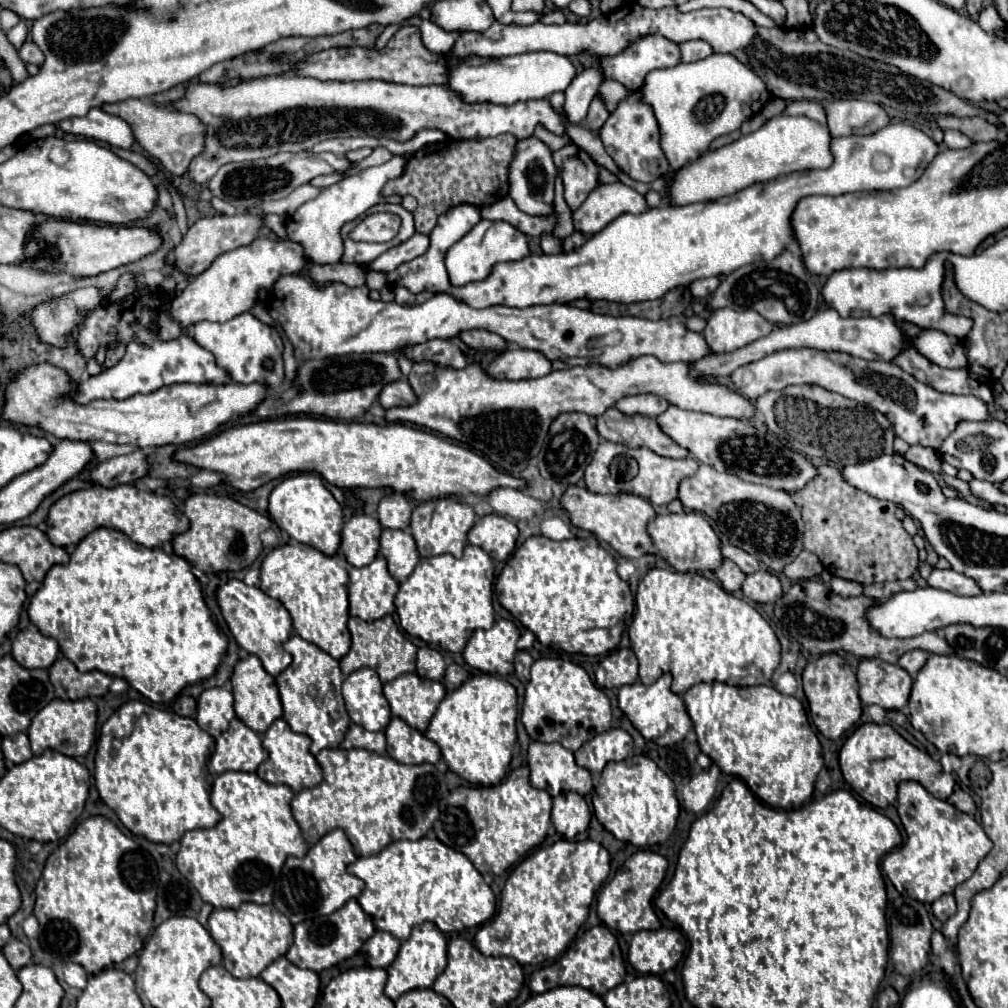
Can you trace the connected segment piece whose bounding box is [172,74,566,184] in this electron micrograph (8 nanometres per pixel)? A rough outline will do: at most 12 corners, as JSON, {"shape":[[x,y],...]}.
{"shape":[[282,74],[192,82],[172,102],[206,128],[188,174],[328,138],[454,140],[536,126],[550,100],[466,102],[448,84]]}

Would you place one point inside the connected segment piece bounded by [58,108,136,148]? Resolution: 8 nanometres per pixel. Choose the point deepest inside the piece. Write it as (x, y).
(96, 124)

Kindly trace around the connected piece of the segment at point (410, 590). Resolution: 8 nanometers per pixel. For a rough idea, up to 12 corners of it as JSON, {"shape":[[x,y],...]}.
{"shape":[[420,558],[394,598],[400,626],[462,652],[494,624],[492,558]]}

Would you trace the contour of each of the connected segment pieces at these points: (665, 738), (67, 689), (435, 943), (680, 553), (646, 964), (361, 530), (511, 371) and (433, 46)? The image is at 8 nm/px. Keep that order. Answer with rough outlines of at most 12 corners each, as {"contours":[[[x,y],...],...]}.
{"contours":[[[672,676],[622,686],[618,708],[660,746],[684,740],[692,722]],[[60,656],[50,666],[50,682],[62,700],[98,698],[112,676],[78,672]],[[432,922],[412,930],[386,970],[398,1000],[430,988],[446,968],[446,938]],[[658,514],[648,534],[678,572],[716,570],[720,538],[702,514]],[[642,930],[628,960],[642,974],[664,974],[684,956],[680,930]],[[366,514],[342,528],[340,550],[352,566],[378,554],[382,526]],[[510,348],[490,362],[498,378],[540,378],[552,362],[538,350]],[[412,16],[406,24],[416,24],[422,42],[436,54],[448,54],[456,32],[444,32],[432,20]]]}

